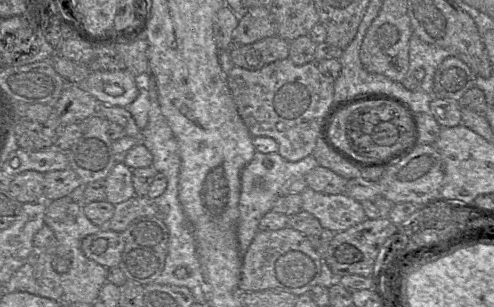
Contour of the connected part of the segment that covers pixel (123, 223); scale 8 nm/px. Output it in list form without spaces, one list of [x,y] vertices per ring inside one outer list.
[[[134,196],[115,205],[114,215],[105,228],[122,233],[133,220],[144,216],[160,219],[160,210],[153,199],[147,196]]]

